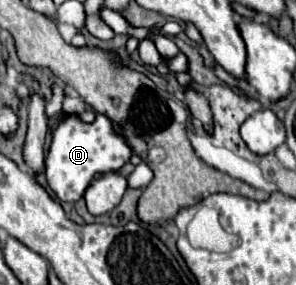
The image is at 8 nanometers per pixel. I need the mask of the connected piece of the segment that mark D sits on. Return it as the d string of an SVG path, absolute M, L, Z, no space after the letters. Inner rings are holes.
M62 115L52 133L52 143L46 155L46 179L60 201L78 201L82 199L96 173L120 169L124 163L130 161L130 155L132 149L112 129L108 117L98 115L96 121L88 125L80 121L78 115Z

